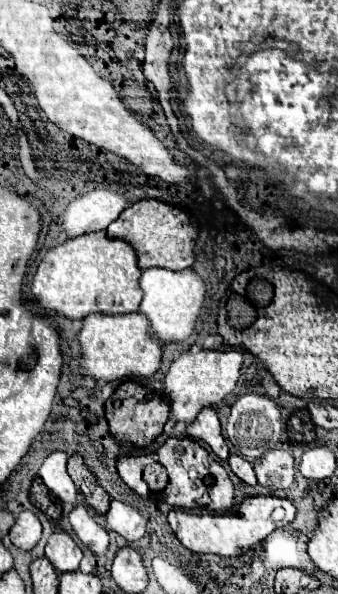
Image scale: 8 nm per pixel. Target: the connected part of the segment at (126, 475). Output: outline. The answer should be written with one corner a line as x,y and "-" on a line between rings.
118,455
118,473
120,473
122,481
136,493
140,493
138,491
138,469
142,467
142,461
144,461
142,455

